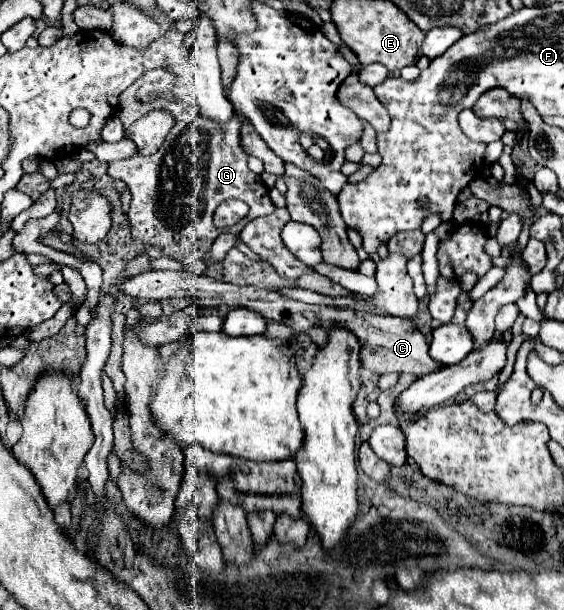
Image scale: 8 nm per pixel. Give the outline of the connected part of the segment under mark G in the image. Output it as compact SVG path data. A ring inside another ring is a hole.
M149 70L119 96L117 114L125 128L151 110L171 112L175 124L155 154L143 156L141 152L135 152L131 158L113 160L109 162L109 176L123 180L131 192L131 206L127 212L131 236L139 242L157 244L163 248L165 256L183 262L191 274L199 276L205 270L203 254L213 246L219 234L239 234L247 222L271 214L275 206L269 198L269 188L247 168L247 156L243 156L243 150L239 148L239 128L235 128L235 120L229 124L229 136L211 132L211 124L195 112L195 104L175 100L175 96L167 92L169 84L173 82L167 80L167 70ZM229 198L249 204L249 214L239 226L217 228L213 226L213 212Z

